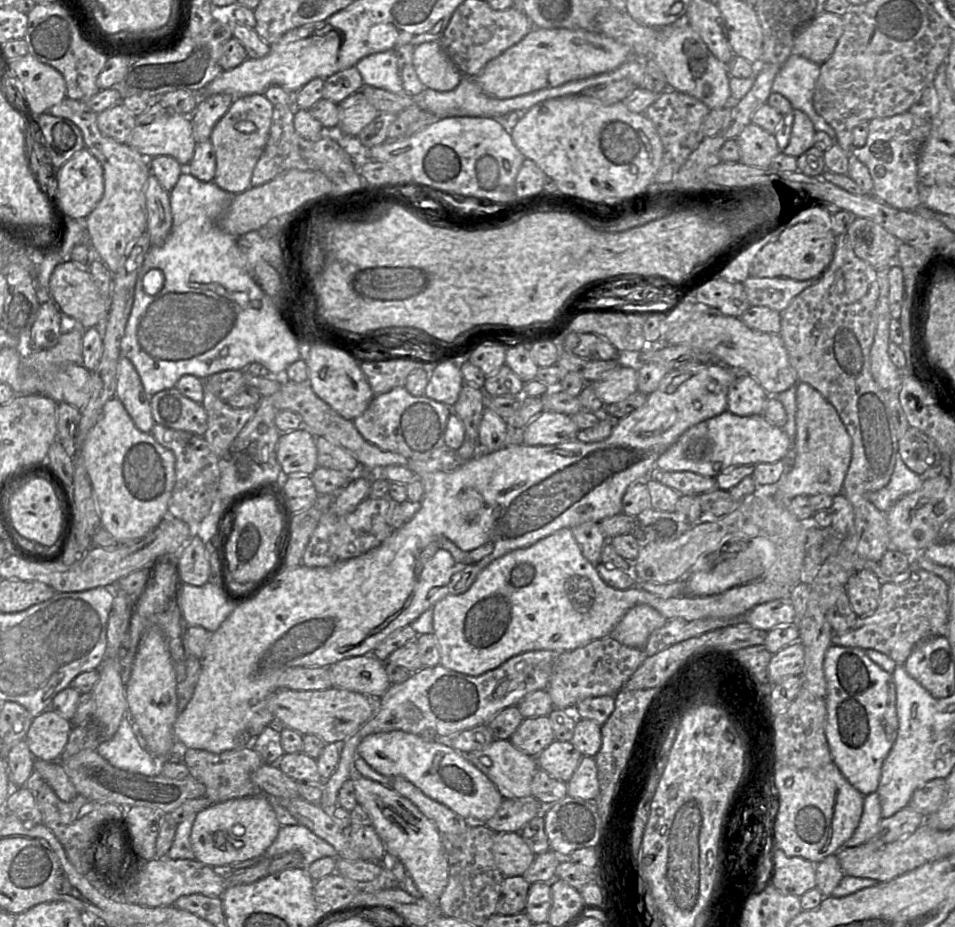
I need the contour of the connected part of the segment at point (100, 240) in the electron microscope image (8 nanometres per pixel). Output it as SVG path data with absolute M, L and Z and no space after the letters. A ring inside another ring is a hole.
M65 97L52 106L49 114L68 119L76 124L83 135L84 147L100 162L103 168L104 192L94 210L83 221L88 231L88 243L93 254L111 273L121 266L121 258L147 230L146 183L152 173L149 161L128 144L104 136L97 125L97 113L81 100Z

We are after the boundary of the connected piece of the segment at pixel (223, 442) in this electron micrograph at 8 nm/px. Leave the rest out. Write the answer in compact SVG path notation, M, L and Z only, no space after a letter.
M204 384L202 406L207 414L207 429L203 438L212 451L223 456L233 440L254 415L255 407L233 408L226 401L217 398Z

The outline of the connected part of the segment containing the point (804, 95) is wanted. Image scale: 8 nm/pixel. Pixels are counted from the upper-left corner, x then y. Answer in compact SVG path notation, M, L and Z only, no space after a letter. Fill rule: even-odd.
M791 54L776 75L771 92L783 95L793 109L808 115L816 131L827 133L835 143L835 130L815 111L812 103L820 65L797 54Z

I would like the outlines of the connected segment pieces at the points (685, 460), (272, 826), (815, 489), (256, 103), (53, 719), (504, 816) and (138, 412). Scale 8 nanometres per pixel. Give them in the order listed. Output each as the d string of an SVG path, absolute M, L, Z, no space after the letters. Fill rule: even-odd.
M729 410L687 429L655 463L662 471L689 471L715 478L736 466L774 463L783 459L792 446L783 427L768 422L762 414L739 416Z
M260 794L252 797L230 799L216 802L196 814L190 833L191 847L197 861L211 867L229 865L261 855L275 840L281 825L269 801L269 797Z
M806 382L796 384L796 436L793 442L795 459L777 482L784 496L792 499L796 496L827 494L834 497L841 493L843 482L852 457L852 439L835 407L814 387Z
M264 94L235 97L227 112L214 126L209 138L216 154L213 182L221 189L236 195L250 188L253 170L268 140L273 110L274 105Z
M52 710L35 717L26 734L26 743L35 759L60 761L72 729L69 720Z
M532 795L504 799L495 815L485 825L495 831L519 832L531 819L543 813L544 806Z
M120 356L118 360L115 397L122 402L135 426L142 432L151 433L155 422L149 401L150 396L145 393L134 365L125 356Z

